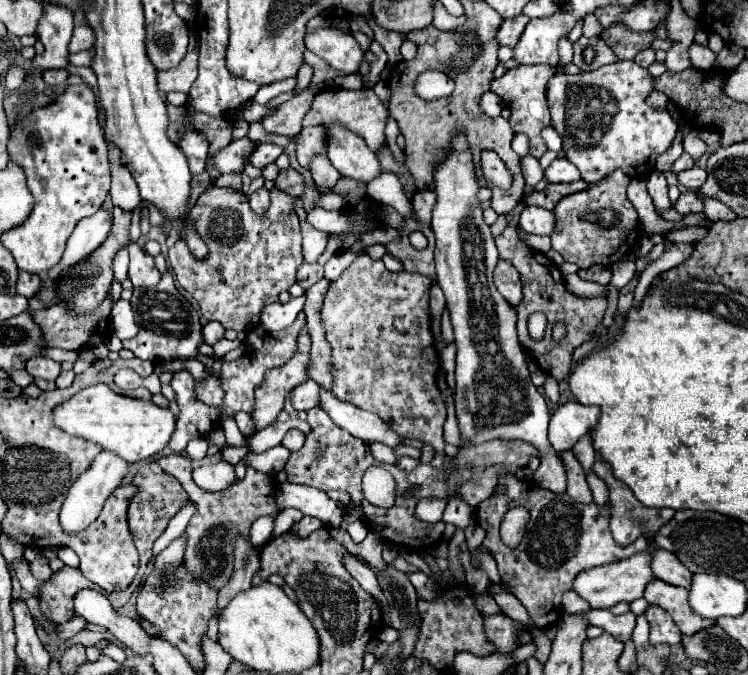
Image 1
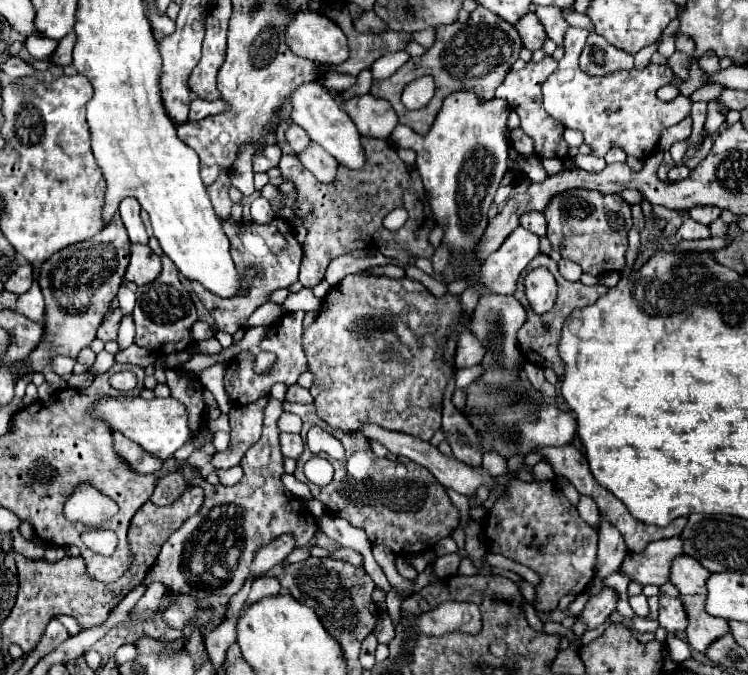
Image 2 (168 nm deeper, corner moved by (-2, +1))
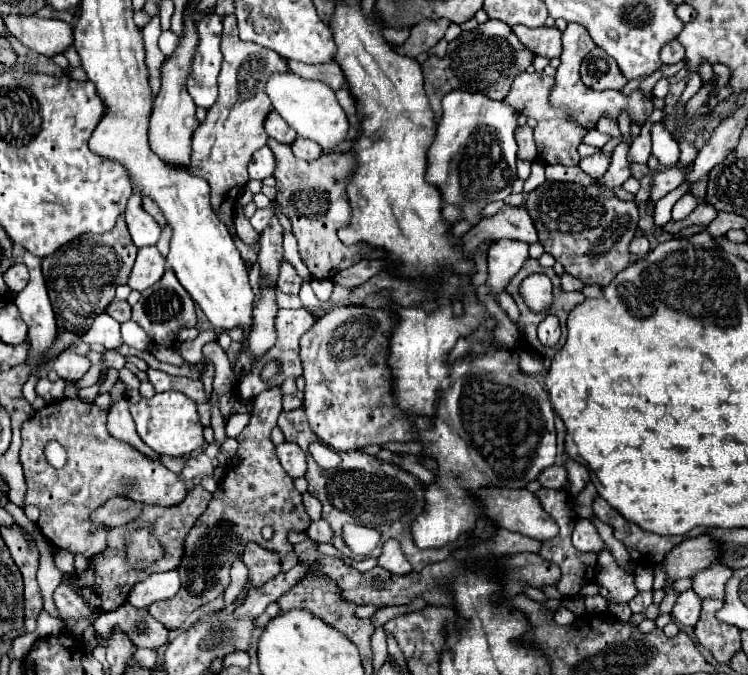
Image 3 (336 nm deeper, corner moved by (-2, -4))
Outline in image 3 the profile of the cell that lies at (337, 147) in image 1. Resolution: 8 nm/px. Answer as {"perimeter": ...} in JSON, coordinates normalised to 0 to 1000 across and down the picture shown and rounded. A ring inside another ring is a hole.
{"perimeter":[[[366,107],[356,121],[356,139],[366,163],[396,193],[398,201],[425,210],[430,219],[452,216],[465,199],[465,178],[455,160],[447,133],[425,119],[404,116],[393,107]]]}

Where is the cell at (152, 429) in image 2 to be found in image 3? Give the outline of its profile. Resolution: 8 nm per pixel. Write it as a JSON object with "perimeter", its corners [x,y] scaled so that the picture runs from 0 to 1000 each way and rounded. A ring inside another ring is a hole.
{"perimeter":[[[222,581],[209,584],[206,590],[190,590],[184,599],[174,599],[176,619],[182,625],[184,646],[211,673],[225,676],[249,676],[267,664],[273,652],[273,631],[267,628],[267,616],[262,607],[262,596],[241,581]]]}

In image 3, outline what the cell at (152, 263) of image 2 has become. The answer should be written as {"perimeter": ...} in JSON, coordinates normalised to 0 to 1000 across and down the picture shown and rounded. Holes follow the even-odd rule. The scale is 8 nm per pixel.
{"perimeter":[[[209,364],[187,367],[182,391],[179,391],[176,406],[171,412],[171,424],[176,430],[193,433],[203,421],[209,421],[219,403],[222,403],[222,391],[219,391],[219,382],[211,373],[211,367]]]}

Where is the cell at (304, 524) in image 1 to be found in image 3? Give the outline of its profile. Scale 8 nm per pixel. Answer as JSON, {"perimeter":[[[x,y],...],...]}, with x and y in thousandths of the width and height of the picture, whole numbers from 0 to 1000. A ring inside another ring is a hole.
{"perimeter":[[[332,803],[326,809],[324,830],[326,830],[326,836],[334,844],[334,853],[337,853],[334,865],[337,868],[350,868],[361,856],[374,850],[374,830],[372,830],[372,824],[366,824],[366,818],[358,818],[358,815],[348,812],[340,803]]]}

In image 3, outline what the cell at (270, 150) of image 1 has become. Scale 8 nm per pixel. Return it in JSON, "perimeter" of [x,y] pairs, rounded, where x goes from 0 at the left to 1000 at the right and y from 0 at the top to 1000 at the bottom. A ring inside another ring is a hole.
{"perimeter":[[[350,216],[348,222],[340,225],[337,240],[334,240],[334,246],[332,246],[334,264],[340,264],[340,267],[353,267],[353,264],[364,261],[366,243],[369,243],[369,237],[366,237],[364,222],[361,222],[358,216]]]}

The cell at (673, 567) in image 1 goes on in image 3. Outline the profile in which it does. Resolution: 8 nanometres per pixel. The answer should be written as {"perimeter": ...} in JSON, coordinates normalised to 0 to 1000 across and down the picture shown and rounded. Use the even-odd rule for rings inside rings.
{"perimeter":[[[952,836],[944,847],[933,847],[928,853],[928,877],[939,886],[968,886],[971,859],[976,859],[979,844],[968,841],[968,836]]]}

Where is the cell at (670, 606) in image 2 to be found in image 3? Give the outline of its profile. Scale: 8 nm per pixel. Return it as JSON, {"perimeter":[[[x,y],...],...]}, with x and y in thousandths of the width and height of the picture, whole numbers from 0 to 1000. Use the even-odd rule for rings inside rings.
{"perimeter":[[[928,874],[912,877],[898,901],[898,916],[912,927],[930,927],[936,901],[939,901],[939,886]]]}

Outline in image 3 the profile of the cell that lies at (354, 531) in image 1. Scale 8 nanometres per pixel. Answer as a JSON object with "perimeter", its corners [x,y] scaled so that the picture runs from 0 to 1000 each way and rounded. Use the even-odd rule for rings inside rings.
{"perimeter":[[[436,770],[417,773],[414,782],[409,785],[409,791],[420,803],[441,803],[444,800],[444,782],[441,782],[441,776],[436,776]]]}

